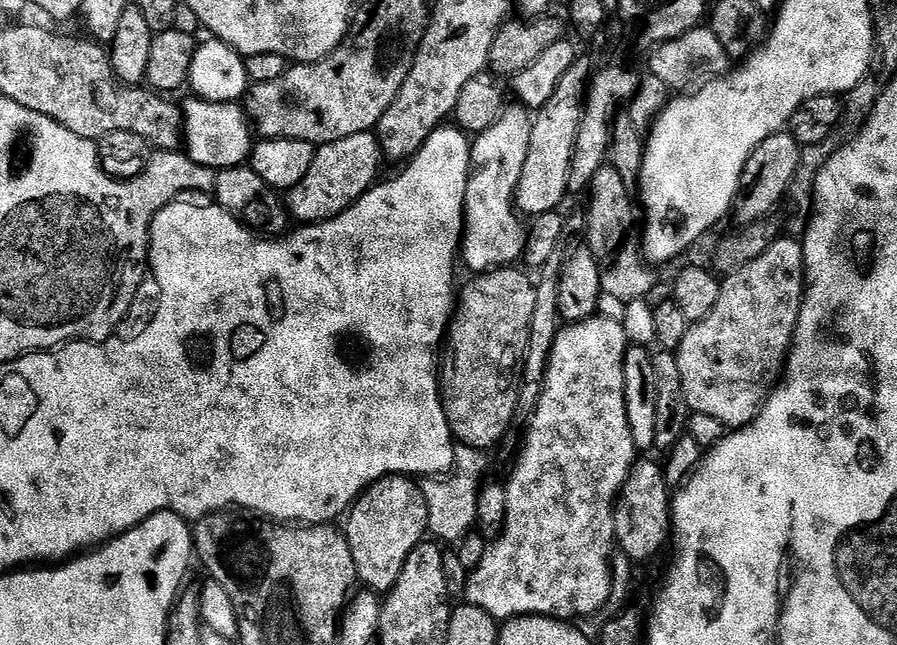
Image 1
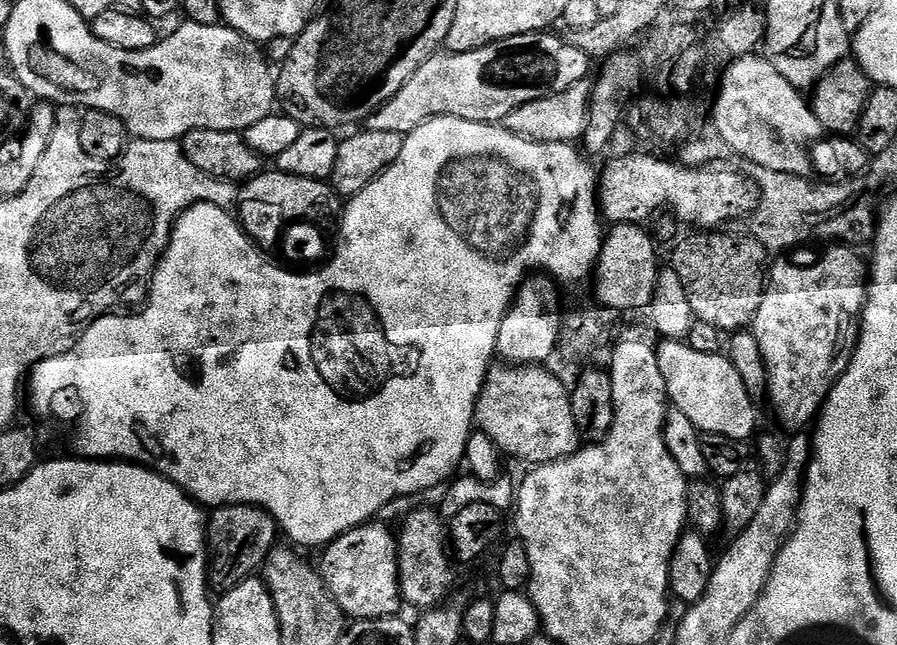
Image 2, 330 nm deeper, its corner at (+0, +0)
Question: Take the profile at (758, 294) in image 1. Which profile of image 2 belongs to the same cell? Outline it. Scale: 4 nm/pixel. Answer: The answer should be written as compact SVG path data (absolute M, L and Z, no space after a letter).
M832 246L824 257L821 258L817 264L808 264L803 268L800 264L789 264L789 262L783 262L778 268L770 268L770 275L766 280L766 287L764 289L764 297L762 298L762 306L758 310L756 319L754 321L754 333L757 338L758 346L761 348L762 358L765 364L765 374L767 376L767 393L766 400L772 403L772 408L776 411L776 420L782 427L788 431L788 434L796 434L804 428L813 423L819 417L821 408L824 407L824 403L828 401L828 395L832 389L832 385L836 383L838 379L838 373L842 368L842 360L836 356L847 357L849 353L856 348L856 340L854 338L860 335L860 321L864 315L864 303L868 301L868 286L870 283L870 268L864 260L859 256L855 247L849 246Z

